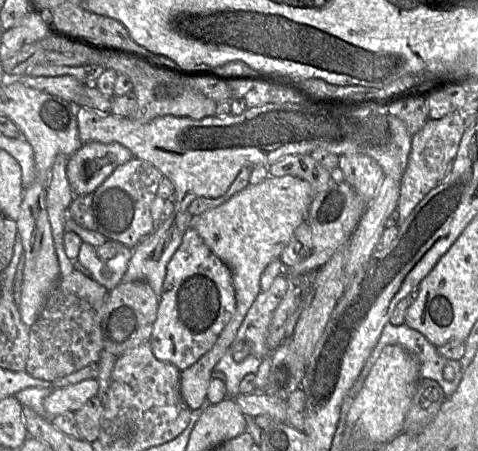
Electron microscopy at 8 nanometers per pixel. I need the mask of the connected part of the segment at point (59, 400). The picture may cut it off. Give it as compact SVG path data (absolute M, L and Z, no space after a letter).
M88 379L64 388L55 388L44 399L46 419L52 419L65 412L76 412L87 400L98 392L96 379Z

